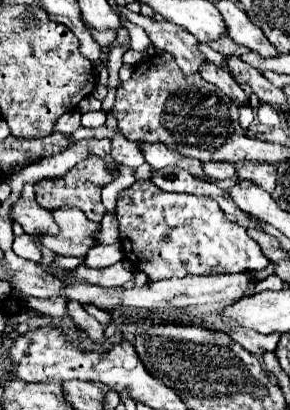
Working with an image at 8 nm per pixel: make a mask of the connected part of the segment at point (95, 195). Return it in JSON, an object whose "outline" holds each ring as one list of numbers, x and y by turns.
{"outline":[[88,157,86,161,80,161,74,169,70,169,62,179,56,179,56,181,38,181,34,185,34,193,36,193,36,201,38,205,42,205,44,209,58,209,58,205,74,205,78,207,80,211,84,211,84,215,94,221,94,223,100,223,102,217,106,215,106,209,100,201,100,191,104,185,108,185,114,177,110,175,110,171,106,169,106,165,98,159,98,157]]}

